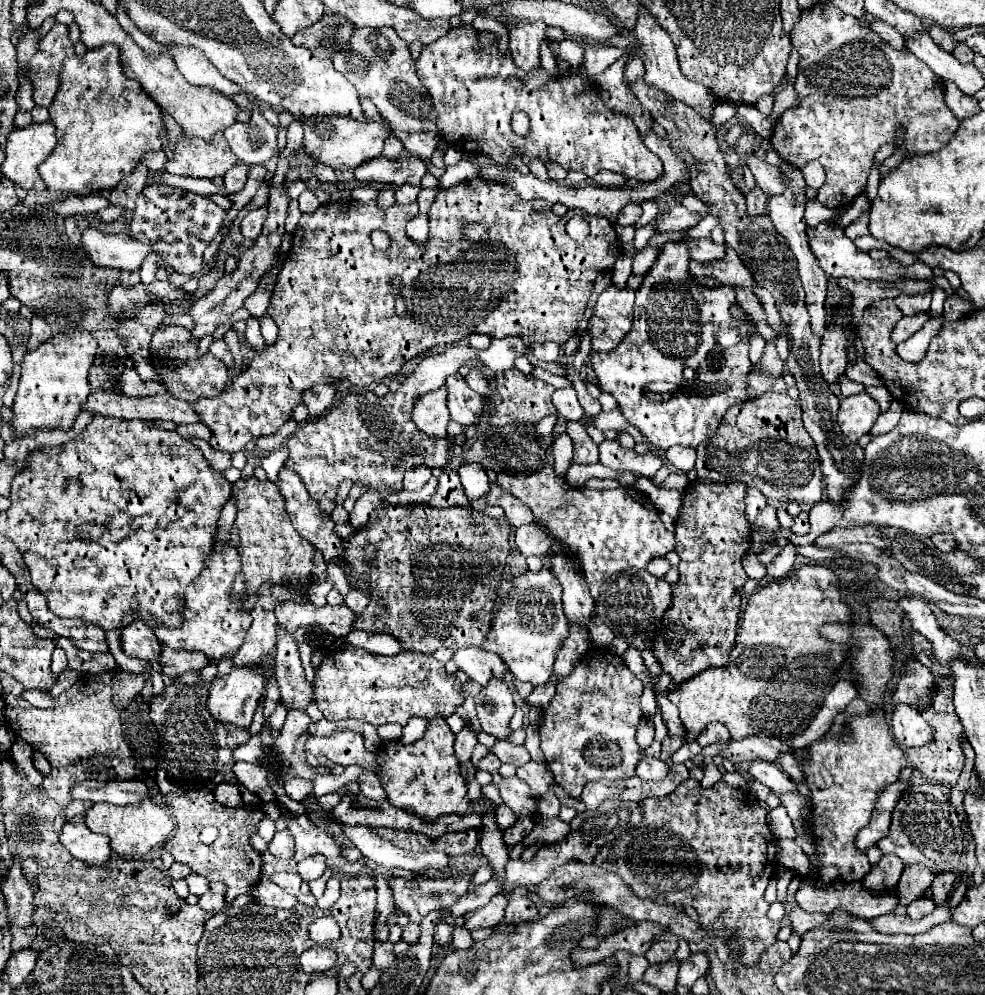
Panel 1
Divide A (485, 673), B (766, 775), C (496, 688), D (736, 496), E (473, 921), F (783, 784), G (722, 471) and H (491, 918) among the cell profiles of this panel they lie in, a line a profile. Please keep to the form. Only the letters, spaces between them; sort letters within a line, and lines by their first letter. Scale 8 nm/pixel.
A
B F
C
D
E H
G

